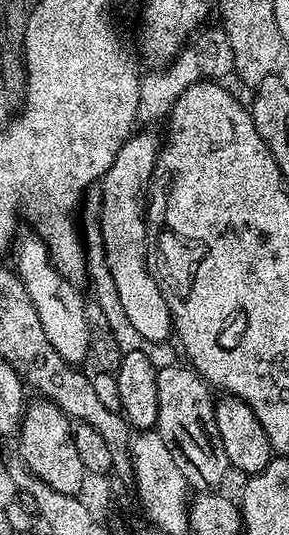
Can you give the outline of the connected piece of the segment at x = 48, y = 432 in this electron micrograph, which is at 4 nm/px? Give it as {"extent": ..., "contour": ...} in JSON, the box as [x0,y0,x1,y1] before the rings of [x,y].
{"extent":[16,398,87,496],"contour":[[[38,398],[35,401],[35,404],[34,401],[27,403],[22,426],[16,433],[17,455],[40,482],[46,482],[52,490],[60,490],[60,494],[77,496],[87,470],[76,454],[71,417],[61,412],[51,400]]]}

